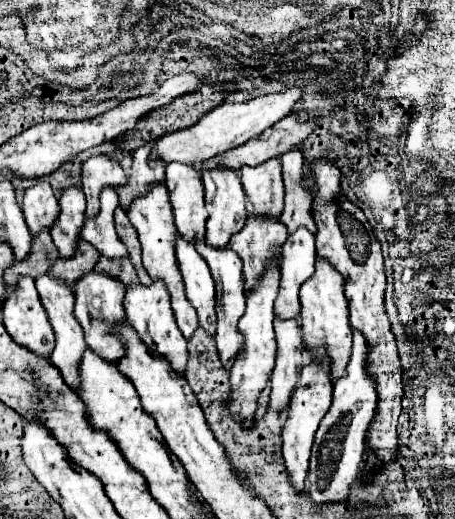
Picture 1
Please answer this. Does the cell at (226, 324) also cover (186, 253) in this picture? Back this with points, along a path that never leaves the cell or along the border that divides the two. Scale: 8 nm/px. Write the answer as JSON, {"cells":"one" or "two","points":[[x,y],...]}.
{"cells":"two","points":[[194,244],[195,249],[198,249],[199,255],[207,262],[215,282],[217,324],[214,336]]}

